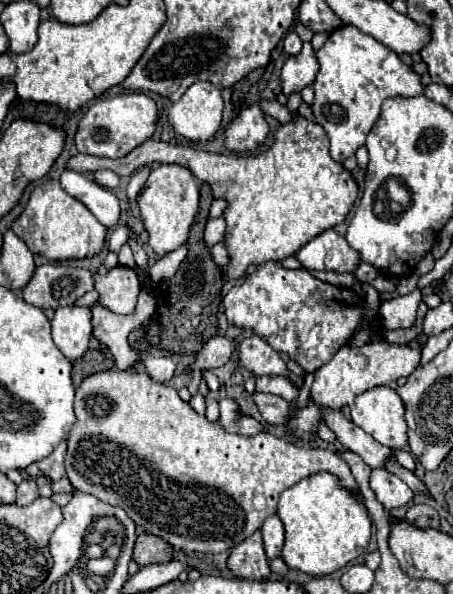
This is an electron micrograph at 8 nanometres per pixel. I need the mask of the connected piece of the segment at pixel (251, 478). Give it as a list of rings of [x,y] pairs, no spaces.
[[[107,370],[107,372],[97,372],[97,374],[87,376],[75,388],[75,416],[77,416],[77,422],[71,428],[71,434],[67,438],[67,456],[65,456],[67,478],[73,484],[73,488],[77,488],[81,492],[87,492],[87,494],[93,494],[93,496],[97,496],[99,500],[103,500],[103,502],[107,502],[111,506],[121,506],[137,526],[147,528],[147,532],[167,540],[173,548],[179,548],[179,550],[185,550],[185,552],[219,554],[223,550],[229,550],[229,548],[237,546],[239,542],[249,538],[257,528],[261,528],[261,524],[263,524],[263,520],[267,516],[273,516],[277,512],[277,502],[279,502],[279,496],[281,496],[283,490],[291,488],[301,478],[307,478],[311,474],[319,474],[319,472],[335,474],[337,480],[339,480],[339,486],[347,488],[357,500],[363,500],[359,484],[353,478],[351,468],[341,458],[341,454],[335,454],[335,452],[331,452],[328,449],[299,448],[299,446],[295,446],[291,442],[285,442],[285,438],[277,438],[277,436],[273,436],[269,432],[261,432],[261,434],[251,436],[251,438],[245,438],[245,436],[239,436],[239,434],[229,434],[219,424],[211,424],[211,422],[207,422],[205,416],[195,414],[195,410],[187,402],[183,402],[179,398],[175,388],[151,380],[147,374],[137,374],[137,372],[131,372],[131,370],[125,370],[125,372],[121,372],[121,370]]]

